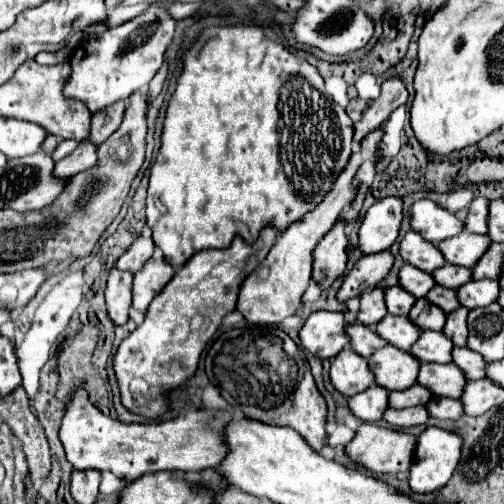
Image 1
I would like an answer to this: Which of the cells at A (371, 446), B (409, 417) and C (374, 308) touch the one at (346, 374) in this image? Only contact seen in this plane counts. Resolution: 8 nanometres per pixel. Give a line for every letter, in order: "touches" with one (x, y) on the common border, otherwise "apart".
A: apart
B: apart
C: apart

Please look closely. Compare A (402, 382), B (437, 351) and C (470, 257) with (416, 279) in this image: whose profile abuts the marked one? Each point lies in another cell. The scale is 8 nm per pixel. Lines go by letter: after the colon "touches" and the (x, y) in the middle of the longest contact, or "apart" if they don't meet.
A: apart
B: apart
C: apart

